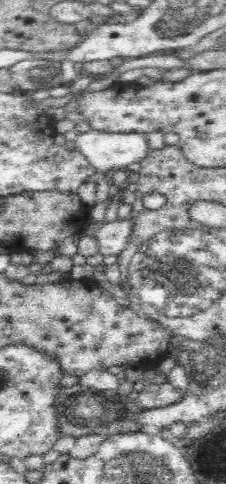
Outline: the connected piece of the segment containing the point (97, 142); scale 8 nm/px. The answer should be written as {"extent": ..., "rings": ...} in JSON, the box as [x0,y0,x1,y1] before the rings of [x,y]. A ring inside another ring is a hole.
{"extent":[75,129,147,173],"rings":[[[90,129],[77,136],[75,146],[85,153],[96,171],[106,173],[139,162],[147,154],[147,137],[141,133],[110,134]]]}

